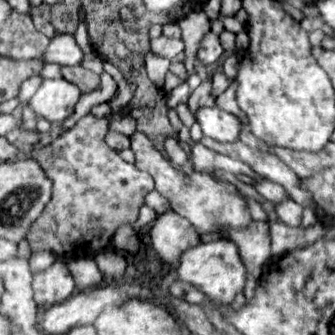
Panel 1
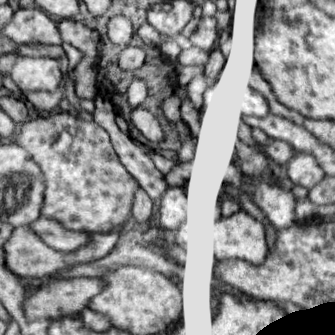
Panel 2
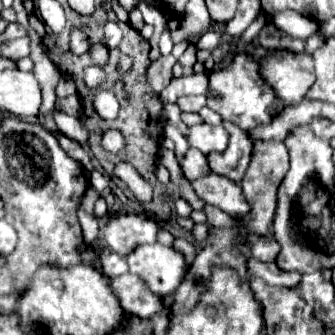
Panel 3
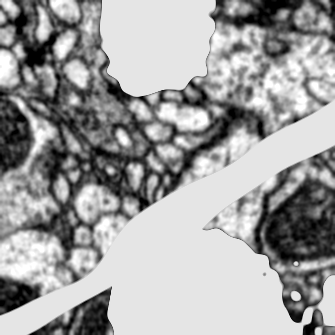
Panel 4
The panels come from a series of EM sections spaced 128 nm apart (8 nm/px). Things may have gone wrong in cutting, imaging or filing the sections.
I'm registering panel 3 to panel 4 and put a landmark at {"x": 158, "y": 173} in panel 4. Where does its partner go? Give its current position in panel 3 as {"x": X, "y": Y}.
{"x": 184, "y": 201}

